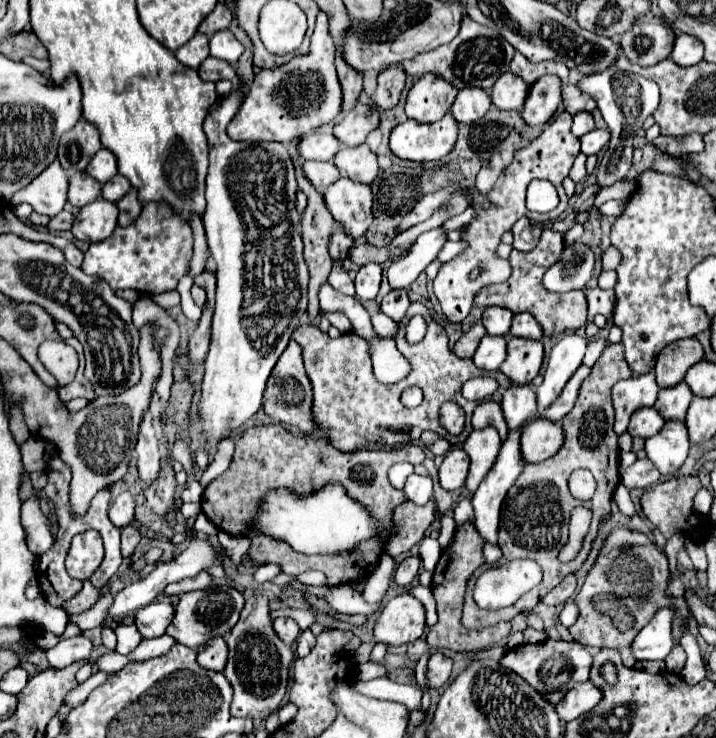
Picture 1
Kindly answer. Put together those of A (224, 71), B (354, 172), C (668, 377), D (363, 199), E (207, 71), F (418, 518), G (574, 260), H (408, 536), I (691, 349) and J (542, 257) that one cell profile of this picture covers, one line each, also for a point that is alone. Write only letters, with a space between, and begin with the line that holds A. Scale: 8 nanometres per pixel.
A E
B
C I
D
F H
G
J

